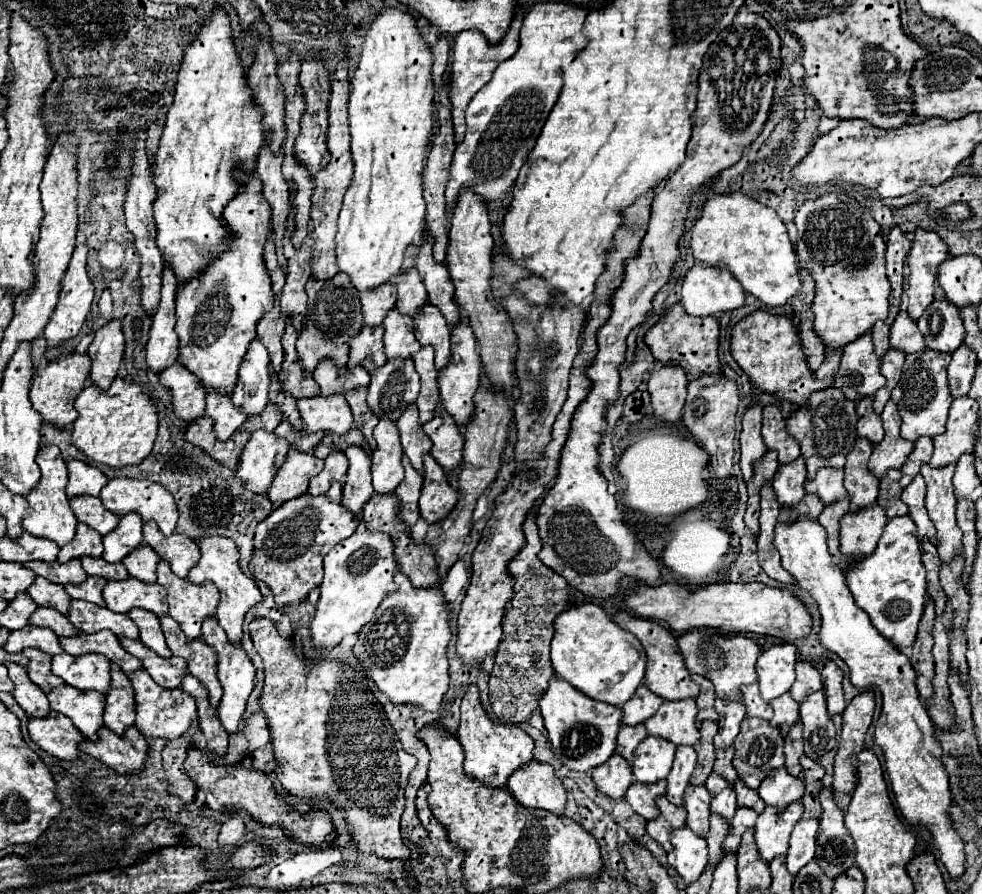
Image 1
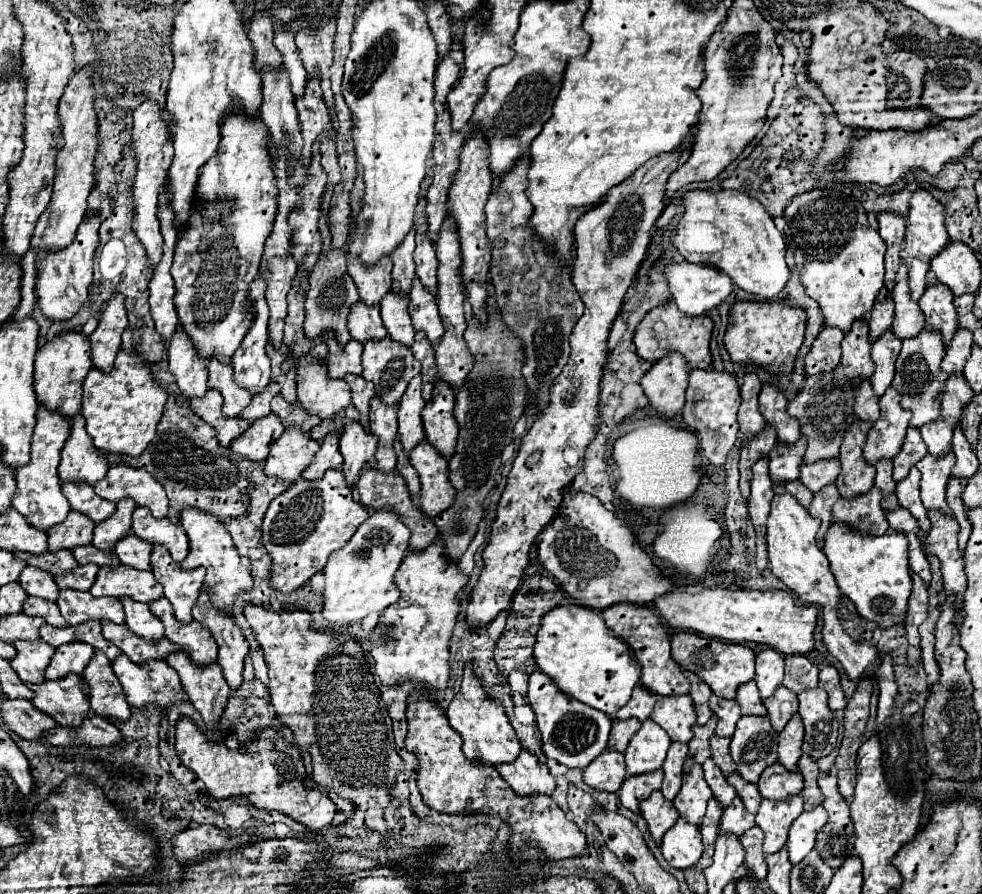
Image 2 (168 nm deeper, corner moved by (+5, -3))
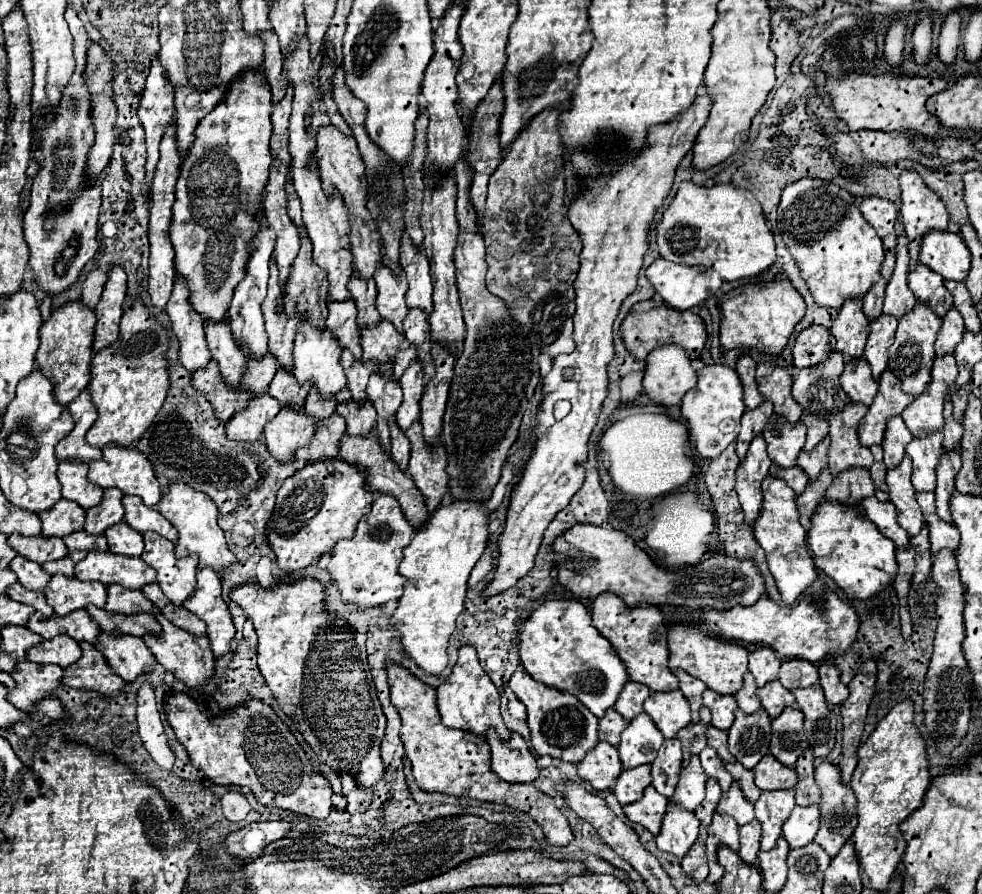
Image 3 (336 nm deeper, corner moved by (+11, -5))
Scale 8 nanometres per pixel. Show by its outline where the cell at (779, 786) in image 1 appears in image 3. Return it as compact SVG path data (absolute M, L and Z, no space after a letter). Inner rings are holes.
M764 755L762 761L754 767L756 787L762 791L772 789L792 789L796 785L796 771L792 767L782 765L772 755Z

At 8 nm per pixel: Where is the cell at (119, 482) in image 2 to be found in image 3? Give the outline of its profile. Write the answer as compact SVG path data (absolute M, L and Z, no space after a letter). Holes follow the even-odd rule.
M108 445L104 451L104 457L100 461L94 461L88 469L88 481L102 487L102 489L110 489L110 487L118 487L124 495L138 495L146 507L156 507L158 501L162 499L156 475L152 471L150 461L136 449L132 447L116 447L116 445Z

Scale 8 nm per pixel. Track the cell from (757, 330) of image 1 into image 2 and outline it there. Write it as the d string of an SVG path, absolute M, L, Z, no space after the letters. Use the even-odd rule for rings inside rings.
M738 301L730 309L730 321L724 335L724 345L732 355L732 361L742 365L772 367L774 375L790 375L794 359L804 341L806 311L800 307L790 307L788 303L756 303Z

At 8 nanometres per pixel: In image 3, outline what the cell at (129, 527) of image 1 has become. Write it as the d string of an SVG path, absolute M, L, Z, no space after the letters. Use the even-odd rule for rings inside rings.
M108 489L108 491L104 491L102 503L96 509L88 509L84 531L88 535L102 535L108 527L120 523L124 519L122 497L124 495L120 493L120 489Z

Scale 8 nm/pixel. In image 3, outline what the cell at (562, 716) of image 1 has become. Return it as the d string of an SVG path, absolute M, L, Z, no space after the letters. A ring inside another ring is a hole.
M516 671L508 685L526 705L528 727L536 755L550 755L568 763L580 763L586 753L598 745L598 717L594 717L576 697L534 681L526 671Z

